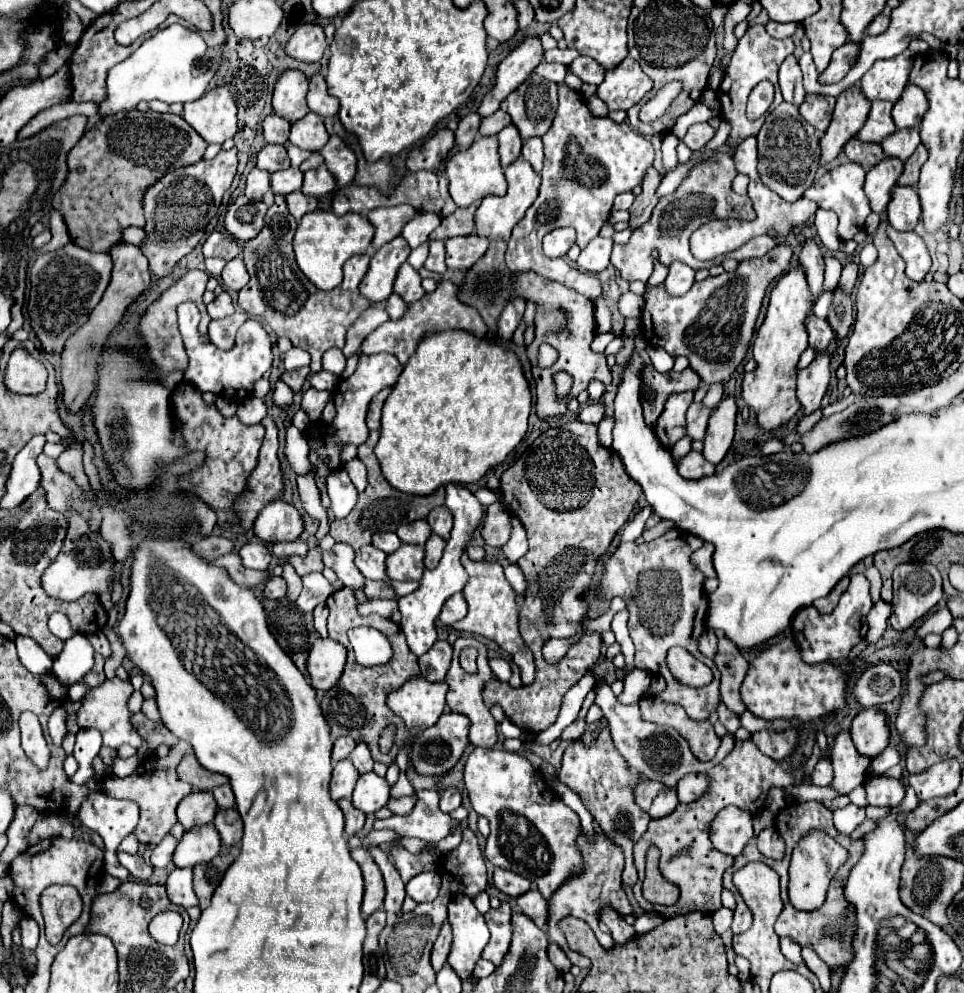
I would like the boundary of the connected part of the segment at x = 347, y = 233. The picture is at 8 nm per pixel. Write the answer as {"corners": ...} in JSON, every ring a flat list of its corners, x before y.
{"corners":[[312,211,304,219,300,219,296,235,294,235,294,253,296,253,296,263,300,271,322,291,330,291,342,283,342,265,354,257,362,255,368,251,368,245,372,243,374,237,374,225,360,213,346,213,346,215,334,215,332,211]]}

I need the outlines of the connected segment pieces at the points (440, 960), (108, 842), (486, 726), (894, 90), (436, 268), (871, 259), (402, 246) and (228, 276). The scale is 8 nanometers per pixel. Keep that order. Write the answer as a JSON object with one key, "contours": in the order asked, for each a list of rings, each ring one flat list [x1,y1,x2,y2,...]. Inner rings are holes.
{"contours":[[[444,921,442,931,440,931,440,935,438,935,438,939,436,939,434,947,432,947,432,967,434,967,436,971,440,971,440,969,442,969,442,965,446,963,448,953,450,953,450,943,452,943,450,923,448,923,448,921]],[[90,791,88,797,82,801,82,807,78,809,78,819,84,827,90,827,92,831,96,831,104,839,104,867,106,867,106,871,112,877,120,879,122,883,128,881,130,873,118,863,116,851,118,851,120,841,126,835,130,835,138,825,138,805,134,801,126,801,126,799,112,799,112,797,104,795,102,791]],[[460,637,460,639,456,639,452,665,450,665,448,673,446,673,446,683,450,685,450,691,448,691,448,695,446,695,446,703,448,703,448,707,450,707,454,713,464,713,464,715,472,721,472,727,470,727,470,743,476,745,476,747,494,747,496,741,498,741,498,723,496,723,496,719,492,717,490,709,484,705,482,695,480,695,484,683,490,681,492,677,494,677,494,673,492,673,490,667,488,667,486,645,480,643,480,641,474,639,474,637],[464,647,474,647,474,649,478,651,478,675,468,675,468,673,462,669,458,657,460,657,460,651,462,651]],[[904,51,892,59,876,61,860,81,862,93,870,101,884,99,894,103,908,83,912,57,914,57,912,51]],[[430,241,430,255,424,263,426,269,434,273,444,273,446,263,444,263,444,241]],[[866,243,864,249,860,251,860,263,862,263,862,267,870,267,870,265,874,265,876,259,878,259,878,251,876,251,876,247,874,247,872,243]],[[396,237,384,247,380,247,370,261,370,267,360,283,360,291,372,303,386,301,392,293,392,285,396,279,398,267,408,259,410,247,404,237]],[[242,257,228,261,220,277,222,277,222,283,226,289,232,289,232,291,242,289,248,283,248,273,246,273,246,267,242,263]]]}

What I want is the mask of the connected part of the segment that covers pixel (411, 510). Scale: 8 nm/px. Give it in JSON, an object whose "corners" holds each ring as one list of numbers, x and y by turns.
{"corners":[[370,431,366,443,362,443,358,447,358,459,368,467,368,487,364,493,358,495,358,503,356,507,350,511,350,525,348,525,348,517,346,519,334,519,330,523,330,535,336,541,342,543,350,543,354,549,368,545,372,535,376,531,396,531,400,525,404,523,412,523,414,519,426,519,426,515,430,513,432,507,444,505,444,487,440,487,438,491,434,491,434,495,402,495,402,491,394,491,394,487,390,487,382,475,382,469,378,467,378,459,374,455,374,447,378,443,380,433,378,431]]}

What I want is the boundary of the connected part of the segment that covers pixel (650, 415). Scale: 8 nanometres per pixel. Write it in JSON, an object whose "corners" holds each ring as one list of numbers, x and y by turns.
{"corners":[[646,365,642,369,642,409,646,425,654,427,668,395,680,393,680,391,696,391,700,385,698,375,690,371,690,367,682,373,668,371,660,373,652,365]]}

